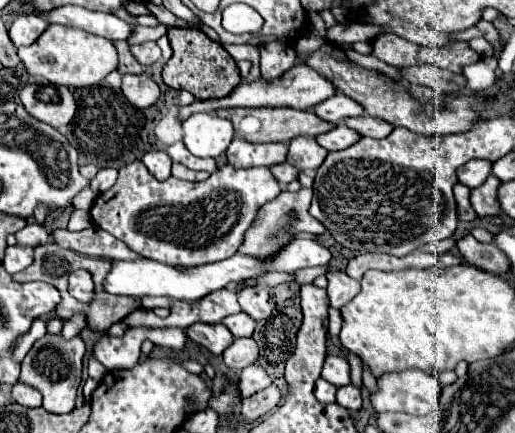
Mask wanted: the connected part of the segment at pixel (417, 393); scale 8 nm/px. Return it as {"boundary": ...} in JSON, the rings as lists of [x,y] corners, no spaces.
{"boundary":[[[422,370],[386,372],[376,378],[376,384],[376,392],[370,394],[376,412],[402,410],[408,414],[428,414],[438,406],[440,384],[432,374]]]}

